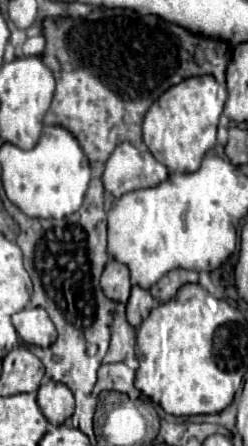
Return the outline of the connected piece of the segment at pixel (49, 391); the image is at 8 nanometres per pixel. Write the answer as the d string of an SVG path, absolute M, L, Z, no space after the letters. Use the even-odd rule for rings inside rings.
M49 380L47 384L39 388L37 402L43 416L53 426L61 426L75 410L75 400L73 400L71 390L65 384L53 382L53 380Z

